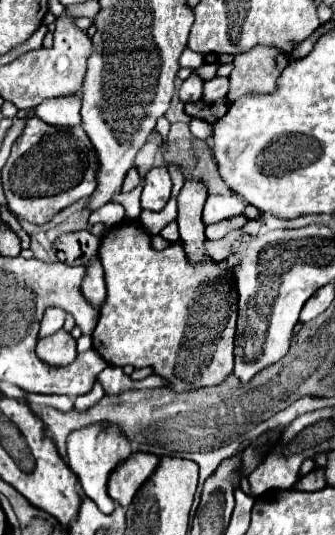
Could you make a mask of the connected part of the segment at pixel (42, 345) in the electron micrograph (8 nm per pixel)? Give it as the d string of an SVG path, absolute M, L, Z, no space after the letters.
M61 329L49 339L39 339L37 355L41 361L55 367L69 365L77 357L77 341L71 337L71 333Z

